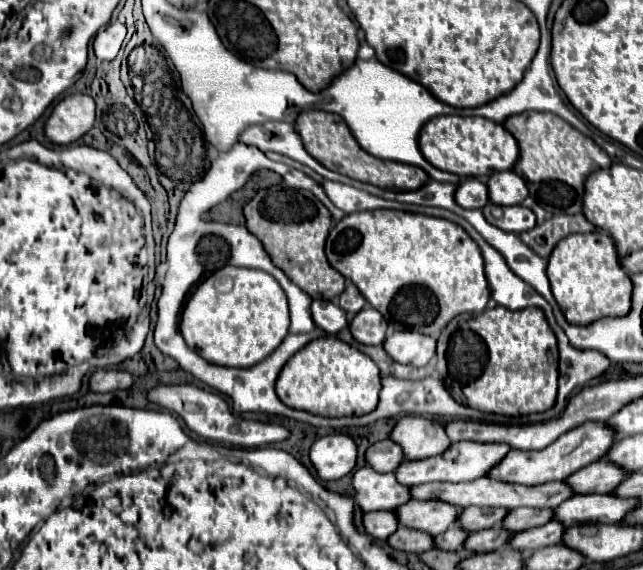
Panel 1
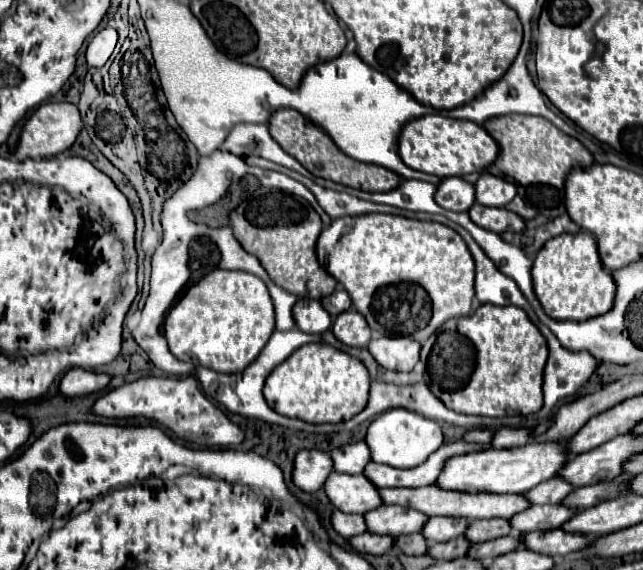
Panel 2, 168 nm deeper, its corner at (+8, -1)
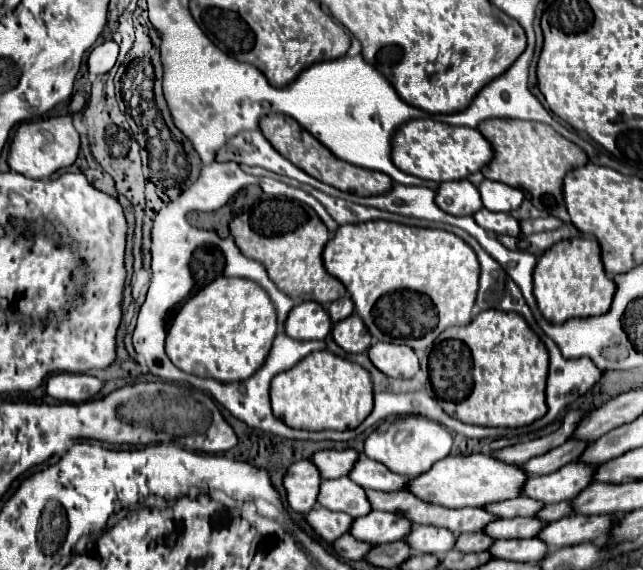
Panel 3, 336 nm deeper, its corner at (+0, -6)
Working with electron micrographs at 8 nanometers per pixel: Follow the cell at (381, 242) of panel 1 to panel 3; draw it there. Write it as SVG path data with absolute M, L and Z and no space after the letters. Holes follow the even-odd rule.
M386 220L344 224L326 244L322 256L326 270L350 292L356 312L368 326L374 342L392 342L412 346L414 350L424 350L446 328L464 326L472 320L480 266L474 250L452 232L404 226Z

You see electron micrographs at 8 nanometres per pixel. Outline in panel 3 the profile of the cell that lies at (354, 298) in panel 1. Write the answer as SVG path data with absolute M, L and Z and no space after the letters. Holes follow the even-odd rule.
M344 296L344 298L340 298L328 306L328 314L330 314L334 324L348 318L352 312L354 312L354 302L350 296Z

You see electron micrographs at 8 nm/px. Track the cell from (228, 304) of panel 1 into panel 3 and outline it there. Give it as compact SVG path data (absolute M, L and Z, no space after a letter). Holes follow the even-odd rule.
M220 276L178 310L166 336L166 352L184 372L220 382L240 382L264 364L274 336L276 310L266 290L248 278Z

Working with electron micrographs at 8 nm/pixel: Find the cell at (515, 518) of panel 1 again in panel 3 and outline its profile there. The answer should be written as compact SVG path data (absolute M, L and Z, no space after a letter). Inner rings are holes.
M486 532L476 534L460 534L456 540L456 548L462 552L480 552L488 550L494 544L494 538L490 538Z

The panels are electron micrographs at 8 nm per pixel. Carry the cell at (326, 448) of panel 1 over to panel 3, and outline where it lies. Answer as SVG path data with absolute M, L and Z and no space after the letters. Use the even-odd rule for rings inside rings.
M308 460L294 462L284 478L290 508L296 512L310 512L318 502L320 484L322 484L320 470L312 462Z

